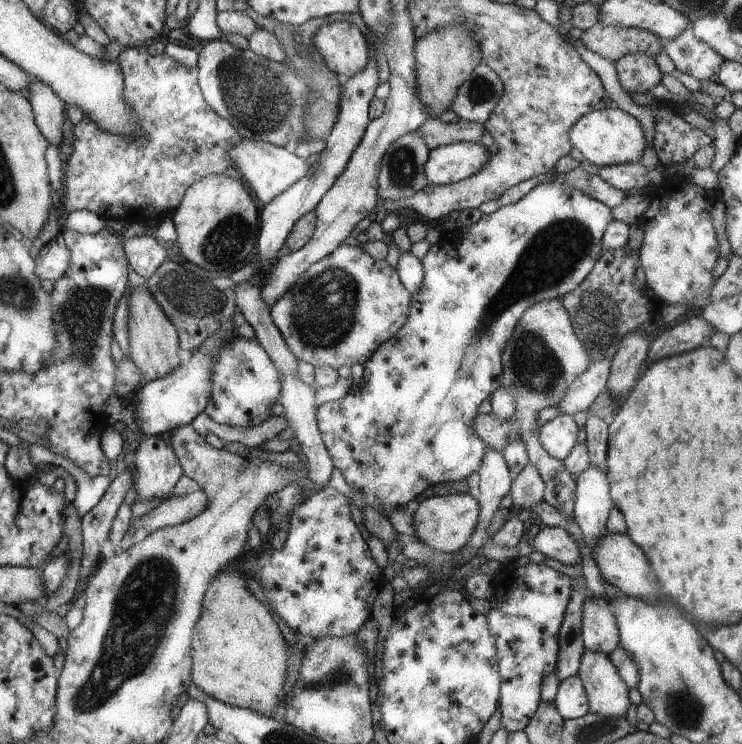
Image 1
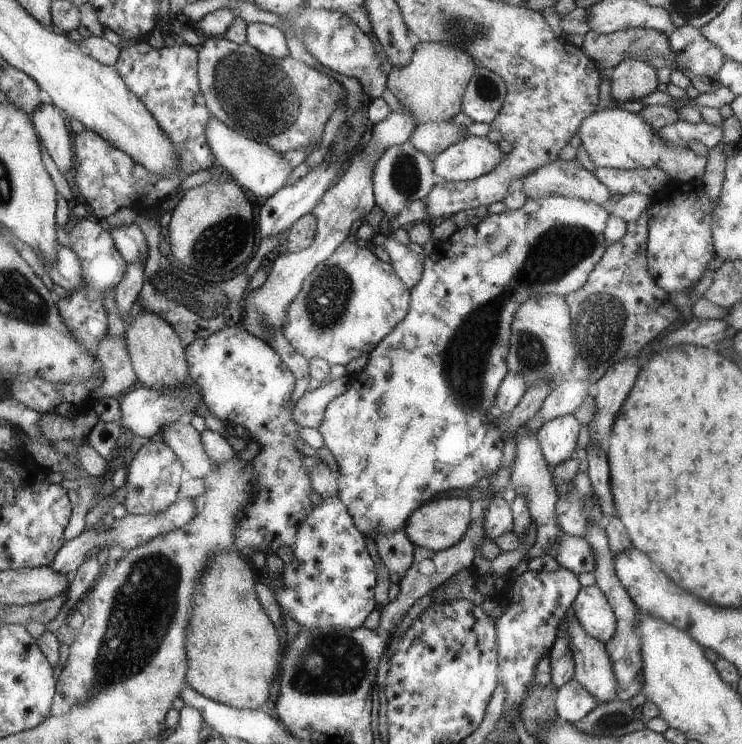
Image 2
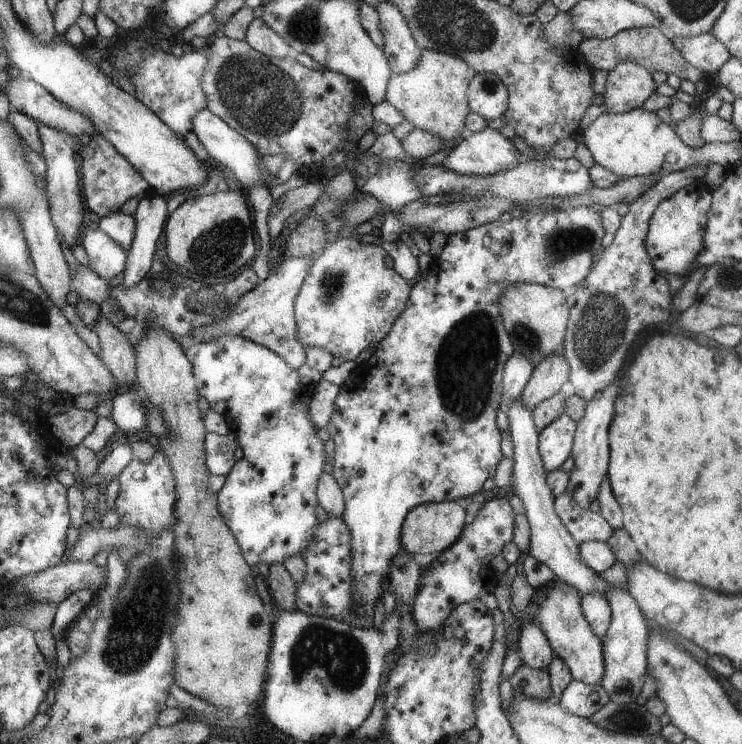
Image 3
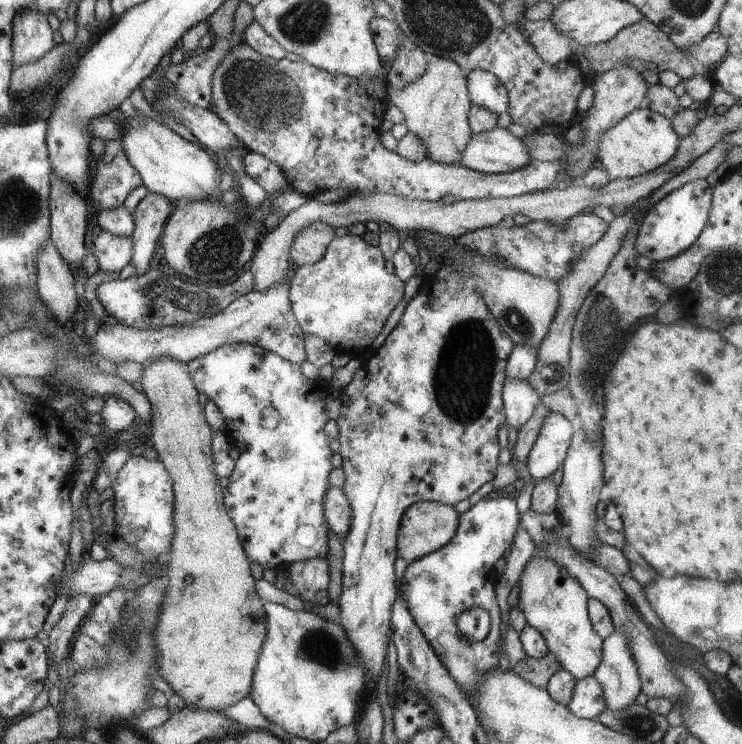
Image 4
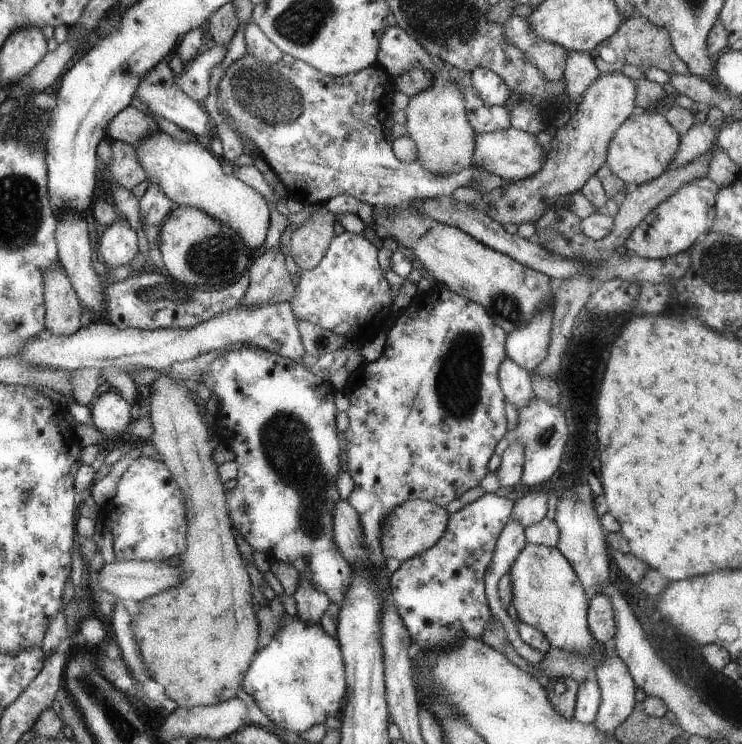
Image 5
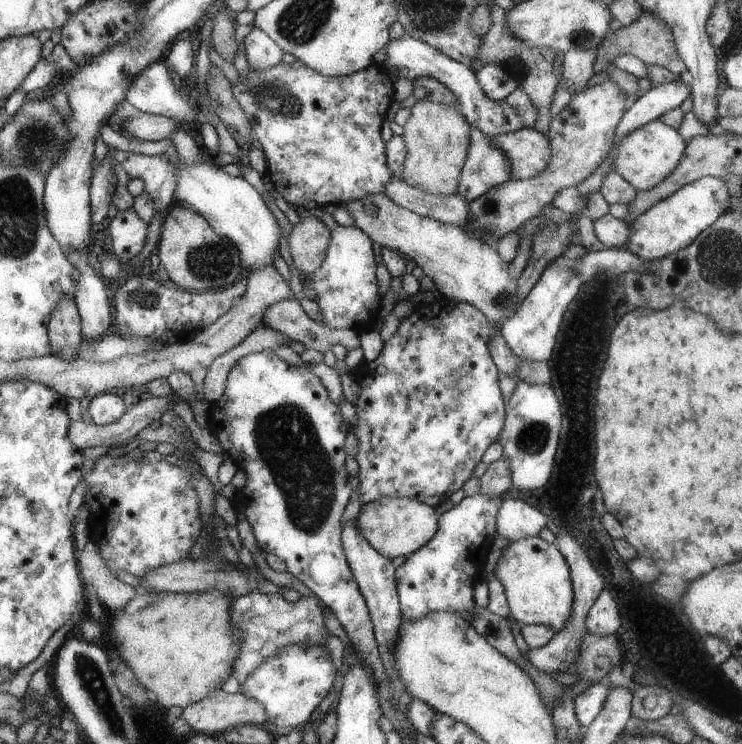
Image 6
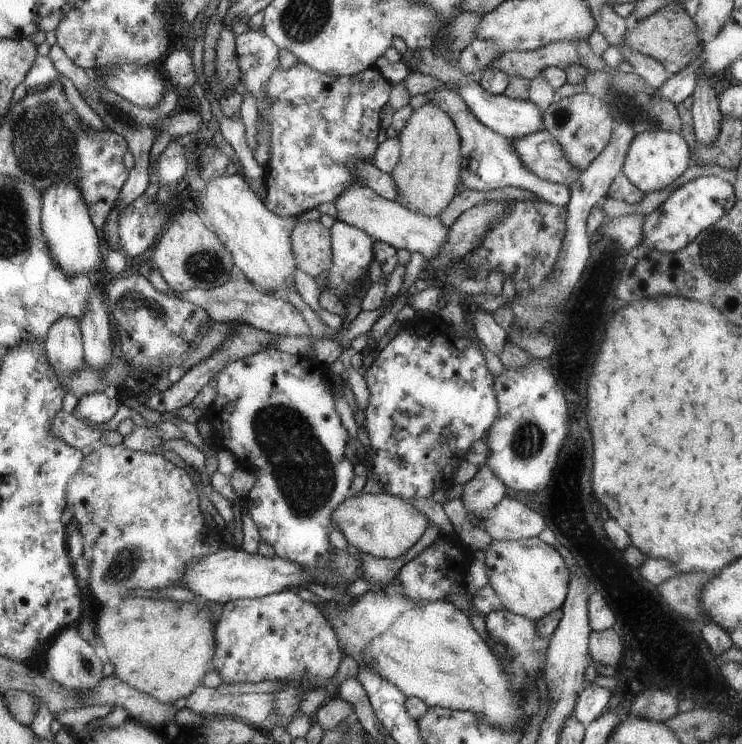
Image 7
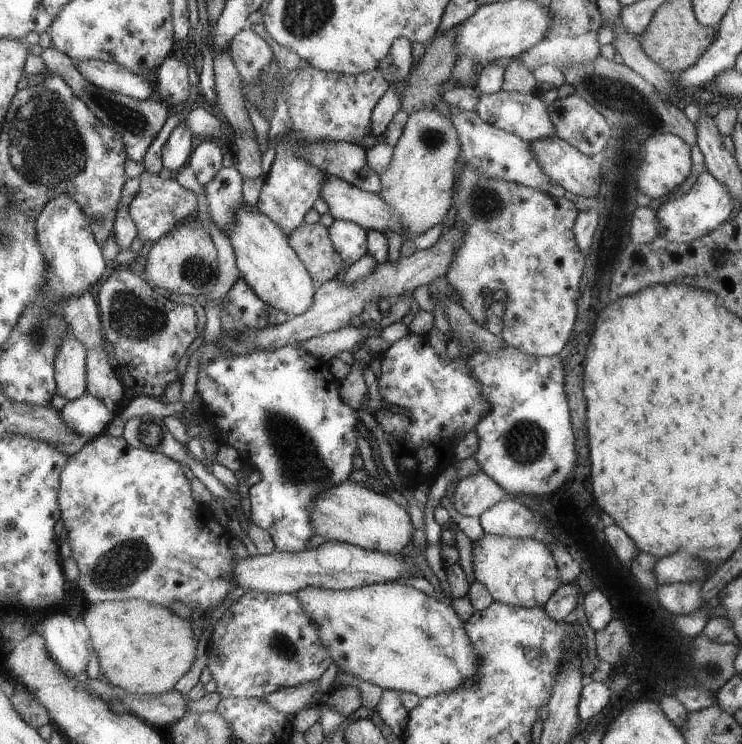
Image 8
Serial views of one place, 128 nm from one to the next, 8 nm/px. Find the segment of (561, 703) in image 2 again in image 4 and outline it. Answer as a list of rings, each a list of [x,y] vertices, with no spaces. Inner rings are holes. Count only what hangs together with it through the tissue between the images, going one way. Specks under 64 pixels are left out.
[[[593,676],[577,679],[571,703],[567,707],[582,719],[595,719],[602,714],[606,703],[600,683]]]

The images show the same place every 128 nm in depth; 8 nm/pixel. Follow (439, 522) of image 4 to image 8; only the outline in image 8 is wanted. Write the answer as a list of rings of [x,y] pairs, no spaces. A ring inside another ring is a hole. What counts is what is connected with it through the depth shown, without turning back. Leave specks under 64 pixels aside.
[[[344,481],[322,491],[313,500],[309,510],[315,534],[320,534],[326,541],[392,554],[401,554],[402,548],[412,543],[412,522],[408,512],[391,497],[356,481]]]

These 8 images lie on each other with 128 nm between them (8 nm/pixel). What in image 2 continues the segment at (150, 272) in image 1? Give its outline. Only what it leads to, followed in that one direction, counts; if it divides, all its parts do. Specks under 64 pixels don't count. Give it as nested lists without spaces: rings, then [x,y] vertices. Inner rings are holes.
[[[137,223],[110,230],[113,241],[116,242],[117,249],[121,252],[121,256],[129,264],[142,262],[144,265],[149,256],[149,248],[146,238]]]

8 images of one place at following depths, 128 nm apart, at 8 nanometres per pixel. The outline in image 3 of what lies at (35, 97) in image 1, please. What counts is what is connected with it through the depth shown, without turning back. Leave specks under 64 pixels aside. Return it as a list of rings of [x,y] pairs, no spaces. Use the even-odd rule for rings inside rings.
[[[38,123],[40,139],[42,140],[42,150],[44,160],[48,167],[46,168],[46,192],[48,192],[50,209],[54,225],[58,230],[58,234],[62,236],[64,242],[68,244],[76,244],[78,236],[80,236],[80,226],[82,226],[82,218],[84,218],[84,200],[80,194],[80,176],[78,176],[78,164],[76,164],[76,156],[74,150],[70,146],[70,142],[64,138],[64,134],[58,128],[50,128],[46,124]]]

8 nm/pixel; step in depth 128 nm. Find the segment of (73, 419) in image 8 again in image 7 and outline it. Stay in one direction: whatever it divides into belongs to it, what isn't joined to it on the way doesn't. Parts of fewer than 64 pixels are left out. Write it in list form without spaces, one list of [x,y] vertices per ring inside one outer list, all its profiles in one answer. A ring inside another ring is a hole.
[[[111,392],[88,394],[88,396],[82,396],[79,399],[73,414],[90,425],[105,427],[105,424],[115,416],[120,406],[121,404]]]

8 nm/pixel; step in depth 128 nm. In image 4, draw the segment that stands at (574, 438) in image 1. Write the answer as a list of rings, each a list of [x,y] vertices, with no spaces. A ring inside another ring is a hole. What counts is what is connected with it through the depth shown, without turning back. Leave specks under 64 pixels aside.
[[[551,412],[542,421],[538,438],[526,460],[526,468],[533,480],[543,480],[562,466],[569,452],[572,424],[562,413]]]

